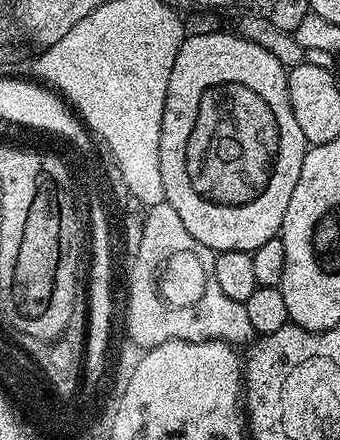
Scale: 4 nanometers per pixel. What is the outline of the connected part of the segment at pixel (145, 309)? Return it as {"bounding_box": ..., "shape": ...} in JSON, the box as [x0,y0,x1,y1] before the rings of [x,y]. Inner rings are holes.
{"bounding_box":[120,202,256,368],"shape":[[[167,202],[158,203],[157,205],[148,208],[143,218],[141,242],[138,245],[138,249],[132,254],[133,259],[129,273],[127,275],[127,307],[125,309],[125,341],[121,347],[120,363],[133,368],[143,359],[143,356],[147,351],[152,351],[159,344],[163,344],[169,340],[185,340],[185,341],[201,341],[207,343],[209,340],[222,339],[223,342],[230,342],[235,345],[248,344],[256,338],[256,333],[249,322],[249,317],[246,315],[246,310],[243,303],[239,301],[230,300],[228,296],[222,292],[222,288],[219,288],[217,277],[214,276],[214,264],[216,252],[208,249],[207,246],[202,245],[199,241],[192,237],[188,229],[185,227],[185,223],[178,216],[177,211],[173,209]]]}

